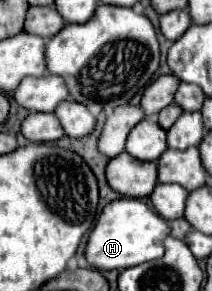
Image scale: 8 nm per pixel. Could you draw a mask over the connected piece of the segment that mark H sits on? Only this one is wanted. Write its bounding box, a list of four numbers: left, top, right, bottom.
[86,198,170,271]

